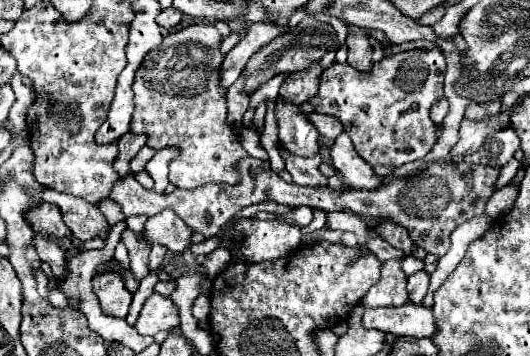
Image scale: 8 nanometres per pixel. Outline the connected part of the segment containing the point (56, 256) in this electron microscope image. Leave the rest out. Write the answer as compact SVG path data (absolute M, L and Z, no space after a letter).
M34 235L32 237L32 245L40 257L40 261L46 261L52 267L52 273L58 279L64 279L64 275L68 275L66 271L66 251L62 251L58 247L58 243L54 243L52 239L44 237L44 235Z

